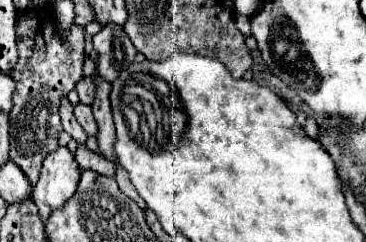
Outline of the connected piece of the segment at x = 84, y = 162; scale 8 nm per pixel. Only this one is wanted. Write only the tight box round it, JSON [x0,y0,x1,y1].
[76,145,114,177]

